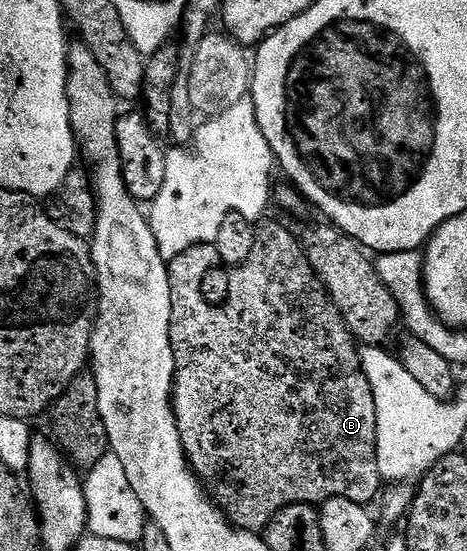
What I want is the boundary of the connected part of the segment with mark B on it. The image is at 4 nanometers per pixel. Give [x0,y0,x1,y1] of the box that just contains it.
[168,220,383,534]

